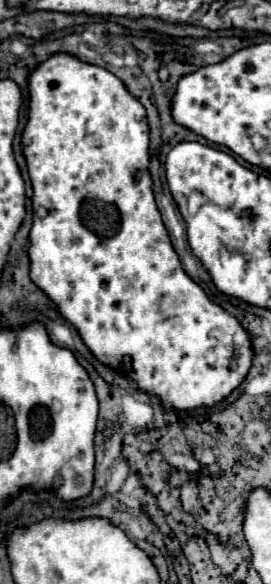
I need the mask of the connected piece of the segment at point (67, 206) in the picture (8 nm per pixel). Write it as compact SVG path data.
M57 53L49 57L45 63L41 63L29 77L29 123L23 131L23 155L27 161L29 177L33 183L33 209L47 209L45 217L33 219L33 227L29 233L29 257L31 257L31 281L57 305L63 319L67 319L77 333L81 335L87 349L93 353L93 357L111 367L117 369L117 359L123 355L131 357L133 373L129 373L129 379L137 383L137 387L145 393L153 393L161 399L163 409L167 411L191 411L199 407L213 407L225 397L229 397L247 377L251 365L253 365L253 347L251 347L251 335L249 331L239 323L239 319L231 313L227 313L223 307L215 305L207 293L183 271L181 261L171 245L169 233L161 221L161 213L155 205L153 197L153 181L149 175L149 125L143 105L127 91L123 81L109 73L103 67L89 65L79 61L77 57Z

